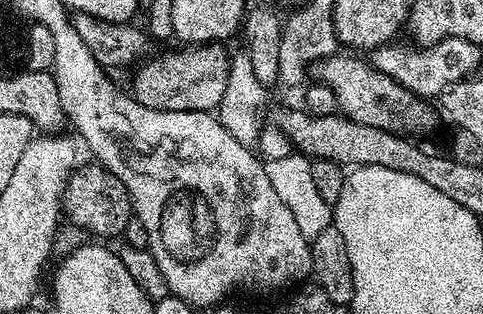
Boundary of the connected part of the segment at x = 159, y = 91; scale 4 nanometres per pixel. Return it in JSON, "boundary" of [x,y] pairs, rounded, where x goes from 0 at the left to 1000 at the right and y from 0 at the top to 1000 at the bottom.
{"boundary":[[[453,131],[387,143],[375,156],[381,162],[346,162],[323,188],[306,185],[286,217],[290,226],[267,274],[269,299],[300,334],[300,347],[333,347],[350,360],[443,357],[458,309],[466,309],[466,271],[478,229],[478,175],[462,150],[468,146]]]}

